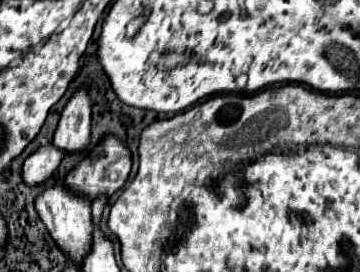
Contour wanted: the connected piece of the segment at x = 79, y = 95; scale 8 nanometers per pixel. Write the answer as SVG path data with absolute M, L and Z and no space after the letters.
M78 89L62 111L58 129L54 133L54 147L68 155L80 153L90 143L90 97L88 89Z

